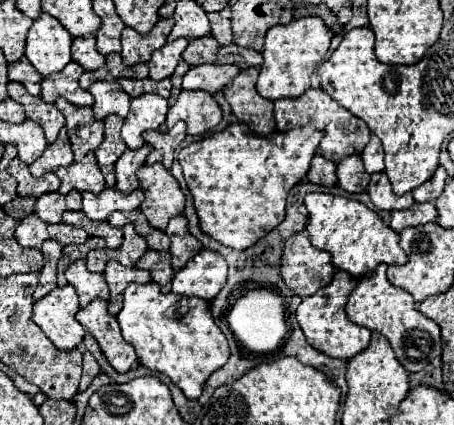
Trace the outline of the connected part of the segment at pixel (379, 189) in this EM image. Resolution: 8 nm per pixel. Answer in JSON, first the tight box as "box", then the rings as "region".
{"box":[367,173,415,211],"region":[[[375,173],[375,175],[371,175],[367,193],[369,193],[371,201],[375,203],[375,207],[387,209],[387,211],[409,209],[409,207],[415,203],[411,193],[405,193],[405,195],[397,197],[397,195],[391,191],[391,183],[389,183],[389,177],[387,177],[385,173]]]}

